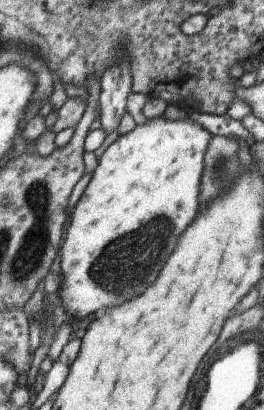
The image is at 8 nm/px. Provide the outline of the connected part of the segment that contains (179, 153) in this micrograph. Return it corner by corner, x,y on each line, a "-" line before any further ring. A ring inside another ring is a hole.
157,117
149,119
147,125
138,125
127,135
119,135
118,139
104,151
96,170
93,172
93,178
87,187
87,191
79,199
77,207
73,210
67,229
67,237
65,237
60,249
60,273
63,275
63,283
61,283
59,295
62,305
67,309
67,313
71,313
72,319
76,317
77,319
87,319
87,317
99,315
99,313
103,313
111,307
119,307
119,305
143,295
147,291
147,287
151,287
155,283
155,279
159,277
161,267
165,265
167,257
177,249
177,243
179,243
181,235
187,231
187,227
199,215
199,195
201,195
201,187
203,187
203,169
205,169
207,151
211,147
211,139
213,139
213,135
207,129
187,117
182,120

